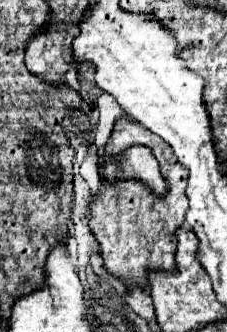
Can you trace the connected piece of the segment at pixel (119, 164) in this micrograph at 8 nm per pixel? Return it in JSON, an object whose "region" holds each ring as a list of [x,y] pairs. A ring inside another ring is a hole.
{"region":[[[131,145],[117,159],[99,153],[99,171],[101,177],[105,177],[105,181],[109,183],[119,183],[129,179],[141,181],[145,187],[153,191],[155,197],[165,197],[169,191],[153,151],[145,145]]]}

